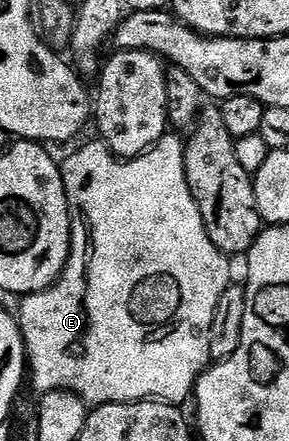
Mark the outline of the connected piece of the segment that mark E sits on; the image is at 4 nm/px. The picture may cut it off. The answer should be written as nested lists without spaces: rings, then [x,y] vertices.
[[[168,132],[155,146],[140,158],[120,160],[111,153],[110,148],[102,140],[94,140],[88,146],[80,148],[76,154],[62,159],[61,169],[63,183],[71,209],[71,251],[67,257],[67,267],[48,290],[26,295],[17,309],[17,321],[23,332],[25,362],[29,367],[29,386],[39,390],[40,395],[50,394],[52,390],[67,390],[75,394],[88,407],[103,406],[107,402],[146,402],[158,400],[171,406],[182,407],[183,401],[190,399],[195,392],[200,376],[208,366],[212,365],[209,348],[209,332],[213,328],[213,312],[217,312],[217,300],[221,300],[221,292],[232,285],[231,262],[228,255],[222,254],[209,240],[205,232],[205,224],[201,220],[201,212],[189,192],[189,184],[185,176],[184,139],[178,133]]]

